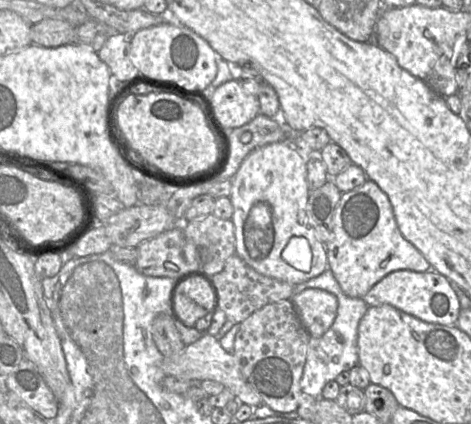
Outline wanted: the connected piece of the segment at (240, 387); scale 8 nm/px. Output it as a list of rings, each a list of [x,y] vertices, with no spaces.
[[[205,333],[194,343],[185,345],[180,353],[165,357],[163,370],[166,375],[174,375],[187,380],[213,380],[219,382],[235,395],[234,399],[238,399],[240,402],[246,403],[253,408],[263,404],[261,397],[243,379],[233,353],[225,351],[221,347],[219,340],[208,333]]]

